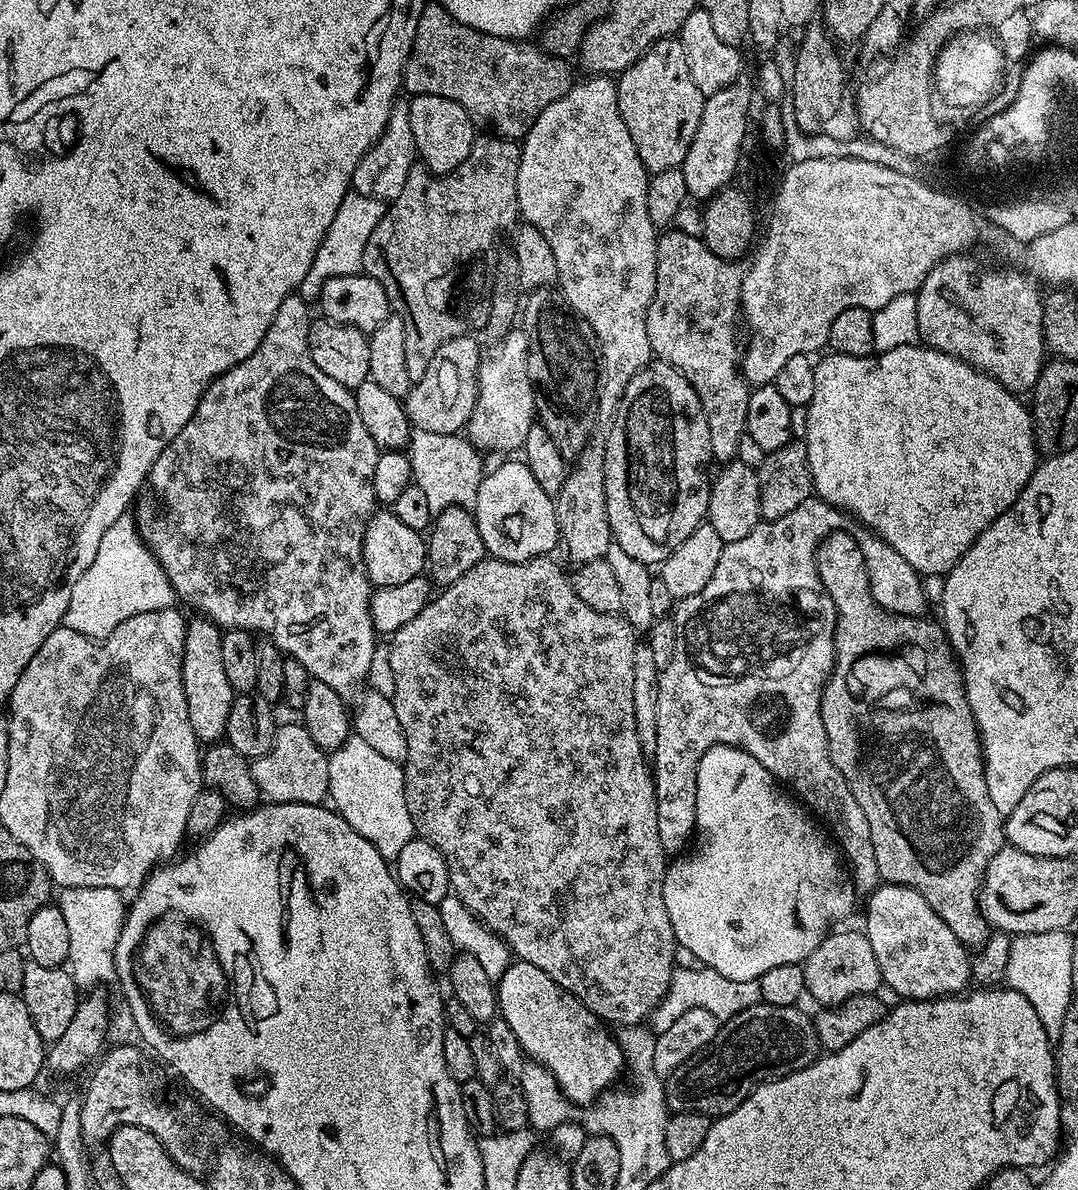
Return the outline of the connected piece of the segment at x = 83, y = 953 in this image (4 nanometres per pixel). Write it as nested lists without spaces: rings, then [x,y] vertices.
[[[62,888],[58,892],[58,907],[70,933],[70,954],[67,969],[71,972],[77,989],[92,990],[103,980],[113,979],[114,950],[118,934],[122,934],[126,900],[114,888]]]

